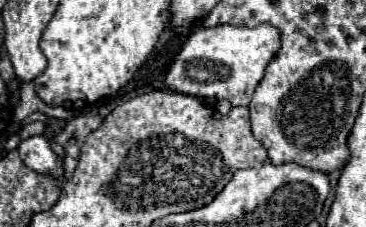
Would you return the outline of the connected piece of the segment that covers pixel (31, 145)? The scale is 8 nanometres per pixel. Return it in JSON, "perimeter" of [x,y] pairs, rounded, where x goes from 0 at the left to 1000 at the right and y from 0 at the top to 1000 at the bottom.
{"perimeter":[[[90,595],[79,612],[63,612],[46,648],[46,674],[57,709],[101,753],[101,762],[139,762],[150,780],[172,780],[172,709],[150,683],[134,621],[117,595]]]}

